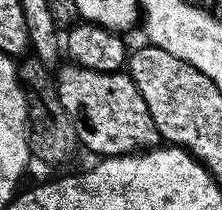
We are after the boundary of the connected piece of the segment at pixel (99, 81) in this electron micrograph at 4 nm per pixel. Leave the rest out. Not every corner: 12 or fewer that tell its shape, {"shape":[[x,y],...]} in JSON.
{"shape":[[124,71],[55,72],[77,143],[104,158],[162,143]]}

